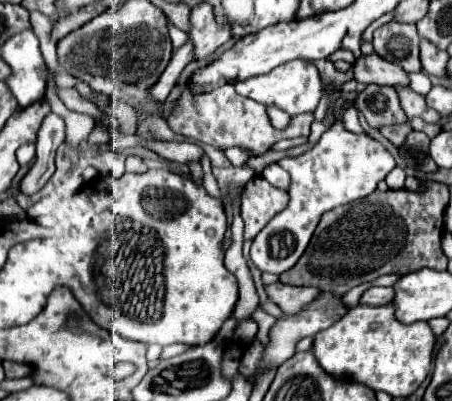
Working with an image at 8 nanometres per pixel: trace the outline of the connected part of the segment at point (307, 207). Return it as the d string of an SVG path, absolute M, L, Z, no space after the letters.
M339 115L335 125L321 135L319 143L311 151L299 157L285 157L279 165L291 175L289 203L259 231L251 245L251 261L257 269L275 275L291 269L303 255L321 213L373 193L377 183L383 181L395 167L395 159L379 141L347 131L343 125L343 115Z

